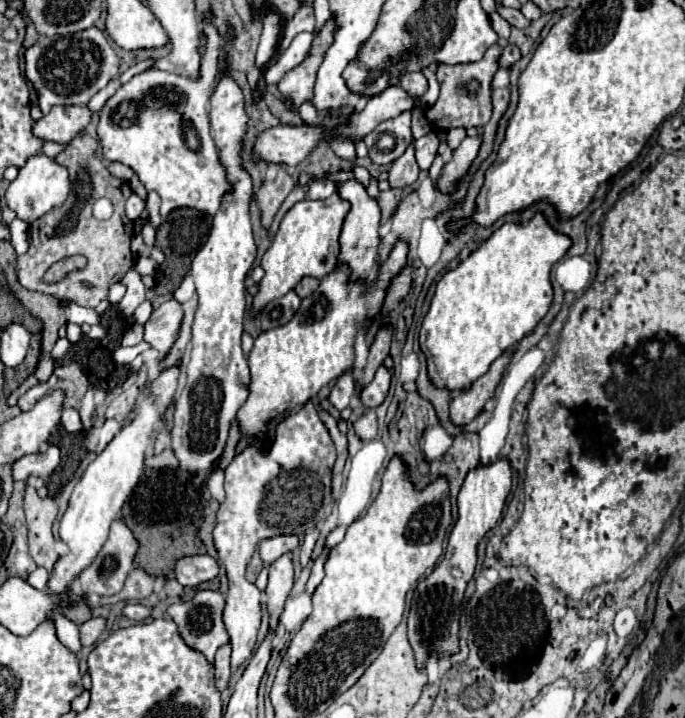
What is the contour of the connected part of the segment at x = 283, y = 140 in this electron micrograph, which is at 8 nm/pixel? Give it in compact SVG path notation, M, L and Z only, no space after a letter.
M276 125L256 137L252 159L278 165L298 165L316 147L318 139L322 139L322 131L316 127Z

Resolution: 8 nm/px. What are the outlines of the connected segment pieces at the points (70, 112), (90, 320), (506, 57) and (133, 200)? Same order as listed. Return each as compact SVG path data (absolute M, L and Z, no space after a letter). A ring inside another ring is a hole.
M54 107L48 115L38 119L32 127L34 137L54 143L70 143L88 123L92 113L88 107Z
M66 305L66 319L68 323L76 323L76 325L96 325L100 323L100 315L96 311L90 311L90 309L84 309L80 305Z
M508 45L508 47L504 47L498 65L500 67L512 67L518 59L520 59L520 49L516 45Z
M132 193L130 199L126 201L126 217L130 221L136 221L138 217L142 217L142 213L144 213L144 201L136 193Z

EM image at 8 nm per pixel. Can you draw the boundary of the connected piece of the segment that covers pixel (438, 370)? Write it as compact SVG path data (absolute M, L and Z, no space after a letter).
M538 213L528 225L504 223L490 235L488 241L472 251L466 261L462 261L454 271L446 273L436 285L430 311L422 321L418 337L420 349L426 355L430 383L448 391L468 391L470 385L488 371L494 359L498 359L508 347L516 347L522 337L532 335L552 303L550 269L566 255L568 249L570 239L562 233L556 233Z

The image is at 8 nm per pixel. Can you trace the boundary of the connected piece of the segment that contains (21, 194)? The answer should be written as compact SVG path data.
M34 155L18 171L18 177L8 185L6 205L16 213L18 219L32 223L38 217L42 217L46 211L50 211L52 207L62 205L68 197L68 191L70 191L70 181L68 181L66 169L62 169L62 165L58 165L54 159L46 155Z

